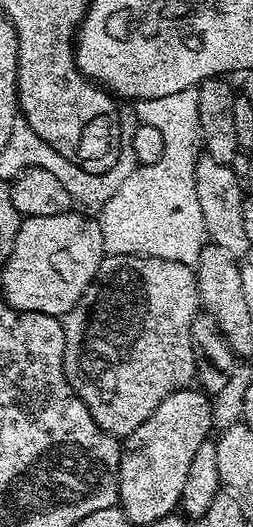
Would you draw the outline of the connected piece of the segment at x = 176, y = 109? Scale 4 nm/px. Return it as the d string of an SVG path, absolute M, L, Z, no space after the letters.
M196 89L175 91L175 95L163 95L163 99L136 102L135 108L140 124L155 127L155 131L163 135L163 159L154 165L140 166L128 175L115 195L111 195L99 209L105 252L115 257L156 259L182 267L196 266L207 245L203 215L199 212L199 201L195 199L195 167L203 153L199 131L199 95Z

